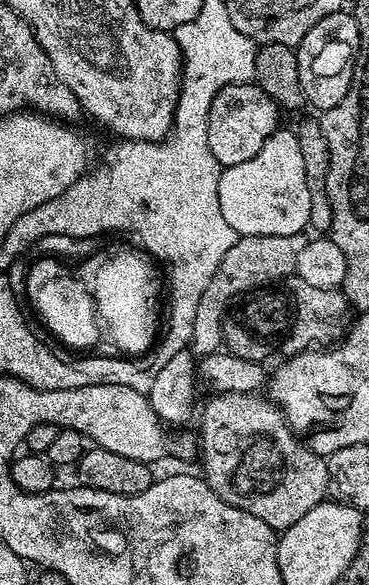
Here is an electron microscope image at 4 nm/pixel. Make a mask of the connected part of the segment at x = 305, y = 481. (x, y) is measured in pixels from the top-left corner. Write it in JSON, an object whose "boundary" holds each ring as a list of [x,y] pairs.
{"boundary":[[[245,393],[212,394],[211,400],[198,412],[199,431],[197,430],[197,455],[203,458],[202,478],[229,505],[261,517],[272,531],[282,533],[292,527],[309,509],[324,502],[327,493],[327,460],[324,456],[313,453],[298,439],[285,422],[285,416],[274,403],[266,398],[258,399],[258,394]]]}

